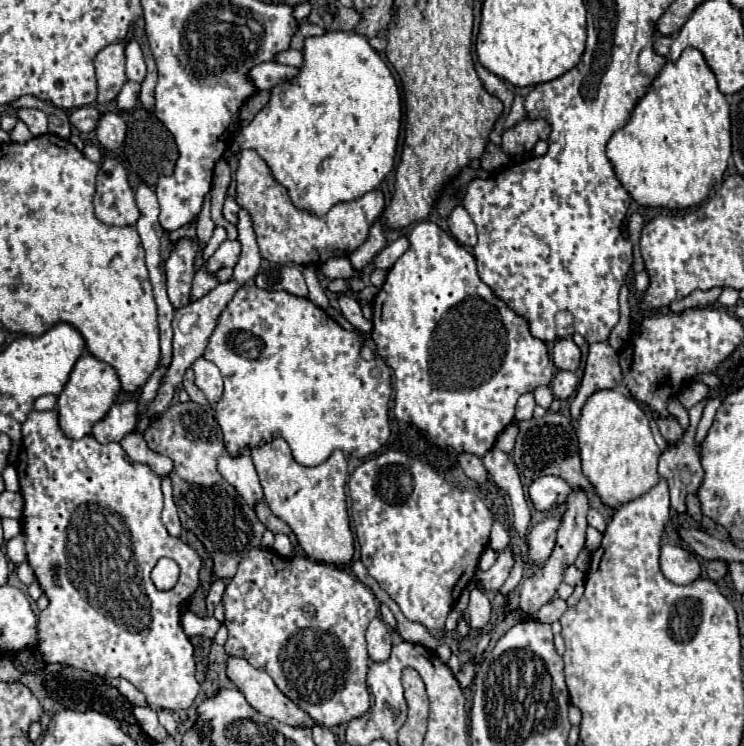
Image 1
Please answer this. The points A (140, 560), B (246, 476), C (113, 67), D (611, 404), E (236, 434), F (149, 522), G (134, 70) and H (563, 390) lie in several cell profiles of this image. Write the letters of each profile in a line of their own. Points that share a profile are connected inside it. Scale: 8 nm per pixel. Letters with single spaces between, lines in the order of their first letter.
A F
B
C
D
E
G
H

